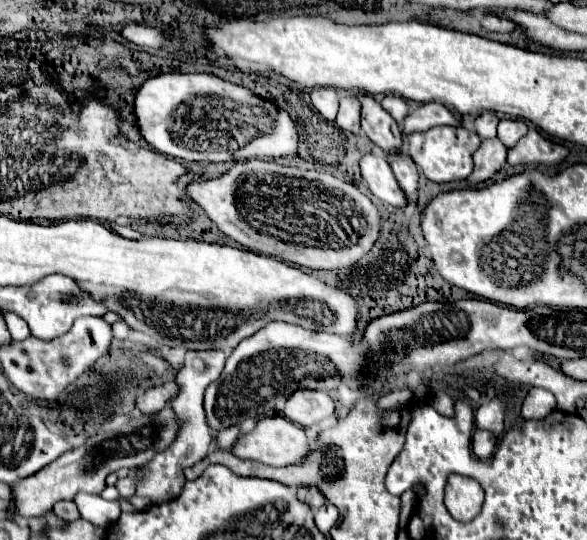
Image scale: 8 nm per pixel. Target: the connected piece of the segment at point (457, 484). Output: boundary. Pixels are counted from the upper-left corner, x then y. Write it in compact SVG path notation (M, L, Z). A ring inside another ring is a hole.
M450 475L446 483L444 505L457 521L470 521L472 513L480 513L484 503L484 489L476 479Z

